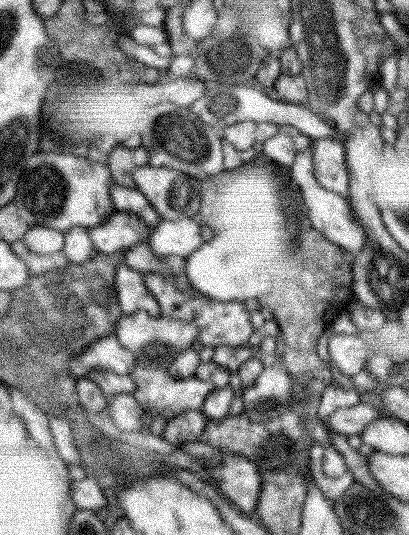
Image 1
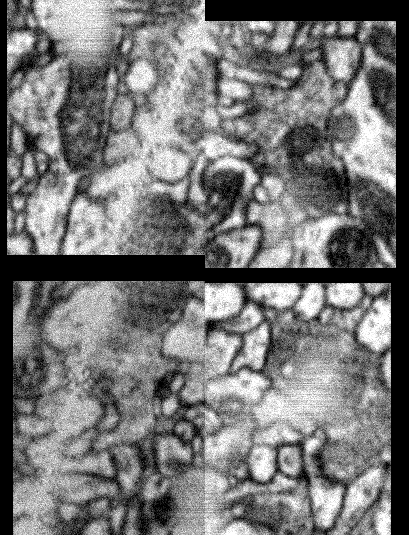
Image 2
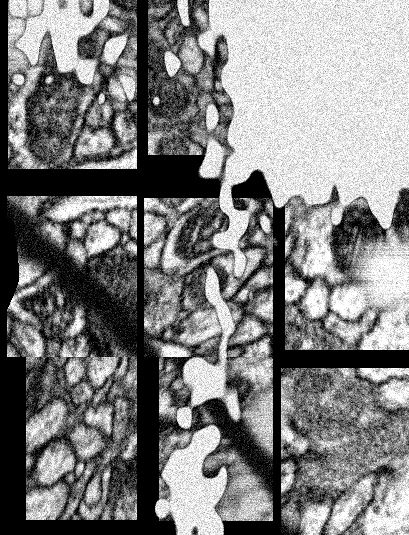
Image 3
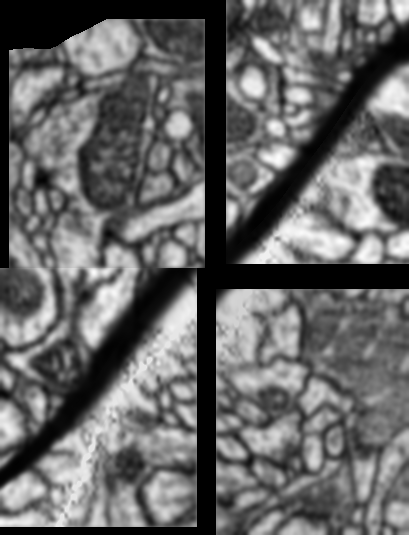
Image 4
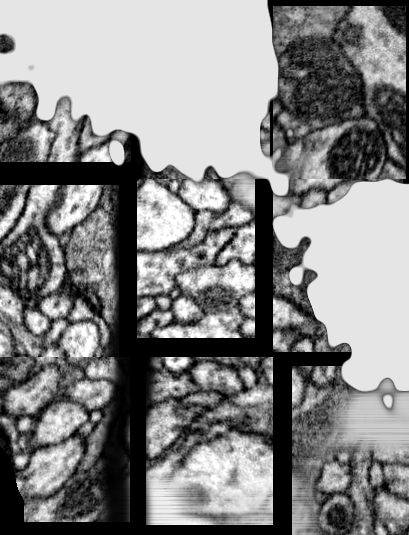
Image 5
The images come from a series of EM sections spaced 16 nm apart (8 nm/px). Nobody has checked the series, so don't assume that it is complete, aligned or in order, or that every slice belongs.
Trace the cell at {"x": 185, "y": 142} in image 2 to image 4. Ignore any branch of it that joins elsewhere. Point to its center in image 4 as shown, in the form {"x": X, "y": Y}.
{"x": 237, "y": 175}

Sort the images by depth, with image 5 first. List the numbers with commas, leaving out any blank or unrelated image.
5, 1, 3, 4, 2

